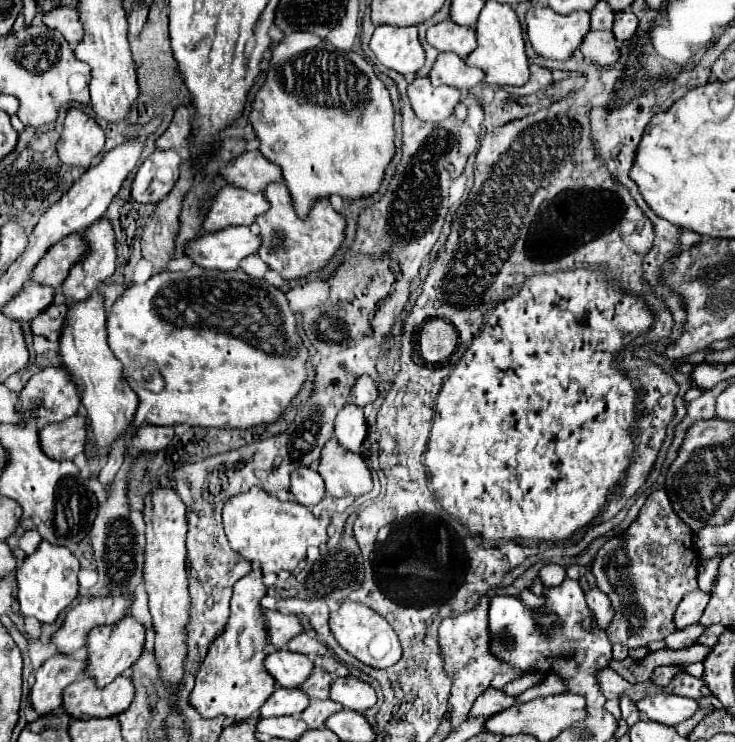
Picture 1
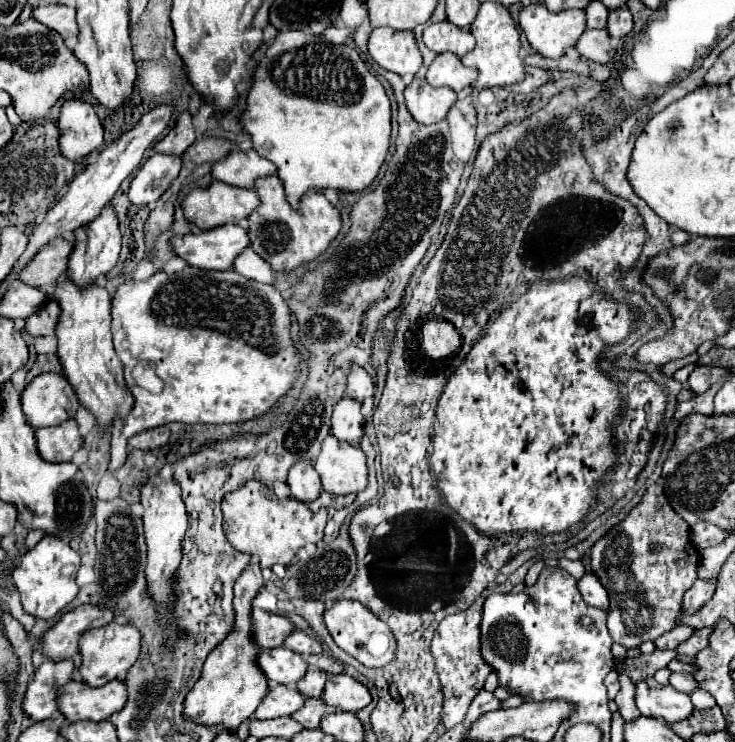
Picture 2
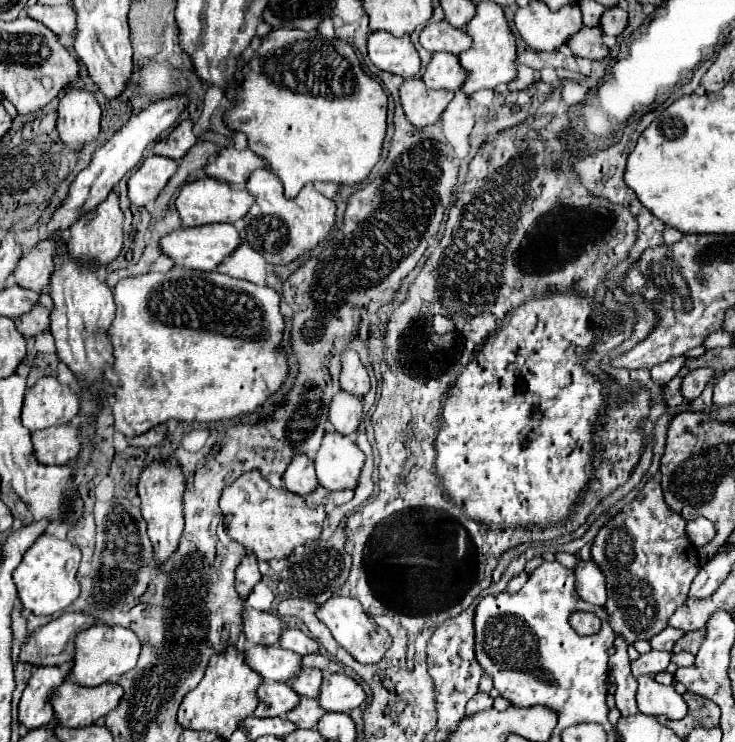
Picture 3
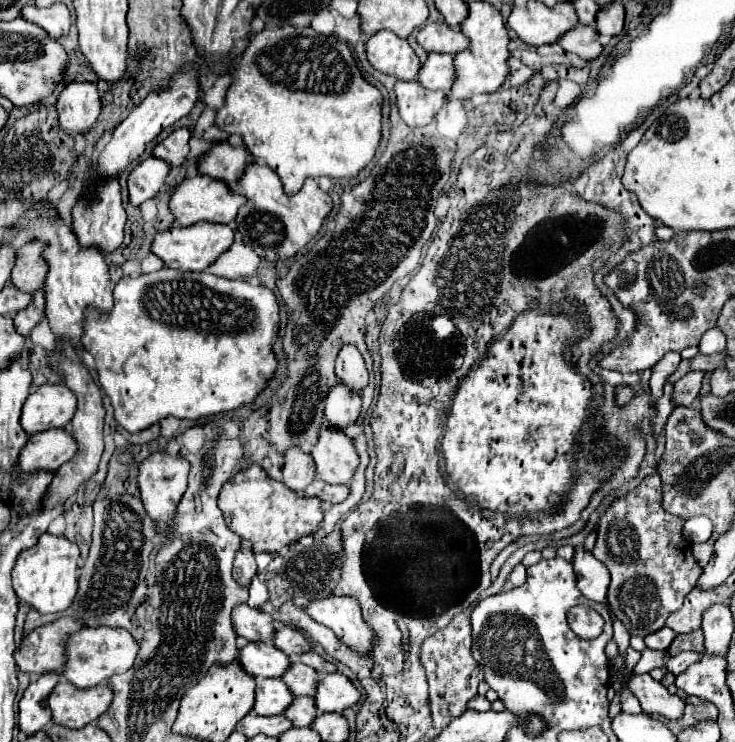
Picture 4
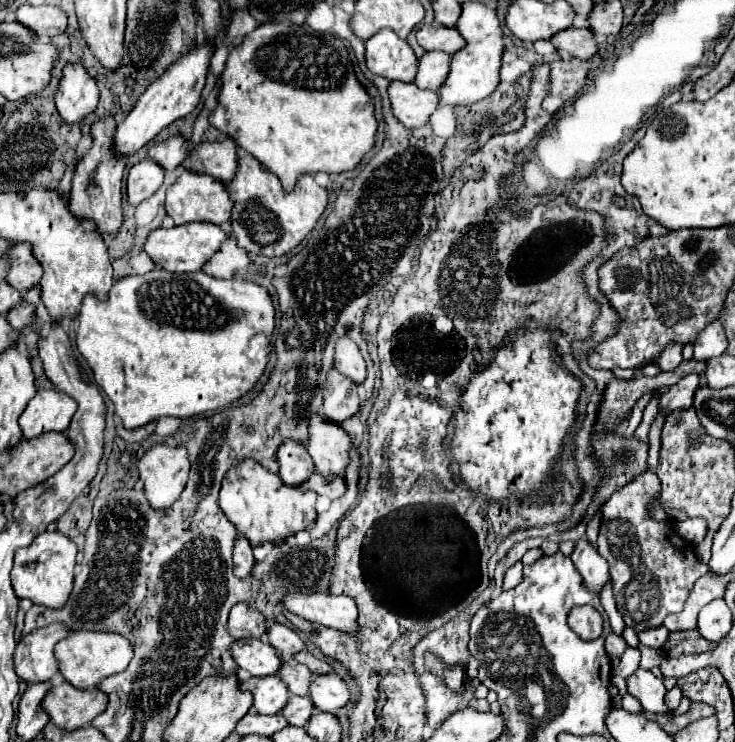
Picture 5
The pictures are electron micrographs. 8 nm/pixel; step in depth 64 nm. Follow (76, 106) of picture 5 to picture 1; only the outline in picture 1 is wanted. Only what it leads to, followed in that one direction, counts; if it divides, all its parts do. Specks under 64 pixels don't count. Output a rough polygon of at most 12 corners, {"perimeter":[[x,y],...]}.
{"perimeter":[[68,108],[58,156],[80,170],[104,148],[104,132]]}

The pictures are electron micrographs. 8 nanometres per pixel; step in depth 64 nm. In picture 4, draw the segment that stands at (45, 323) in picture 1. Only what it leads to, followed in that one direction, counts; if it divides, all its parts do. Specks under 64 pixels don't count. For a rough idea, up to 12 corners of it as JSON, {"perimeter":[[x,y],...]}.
{"perimeter":[[44,292],[32,294],[28,308],[16,312],[14,328],[28,336],[44,314]]}

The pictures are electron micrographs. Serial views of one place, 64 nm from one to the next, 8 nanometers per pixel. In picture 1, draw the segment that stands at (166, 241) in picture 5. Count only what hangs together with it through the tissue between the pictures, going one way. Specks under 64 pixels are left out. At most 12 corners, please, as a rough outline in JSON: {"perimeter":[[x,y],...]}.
{"perimeter":[[228,226],[186,244],[206,270],[238,270],[260,248],[250,226]]}

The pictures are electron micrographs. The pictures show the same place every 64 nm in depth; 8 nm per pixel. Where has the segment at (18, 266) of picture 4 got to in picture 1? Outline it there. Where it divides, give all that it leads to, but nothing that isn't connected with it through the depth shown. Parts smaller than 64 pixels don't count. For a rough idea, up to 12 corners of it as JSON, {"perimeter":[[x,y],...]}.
{"perimeter":[[80,234],[48,248],[32,268],[32,282],[62,286],[84,250]]}

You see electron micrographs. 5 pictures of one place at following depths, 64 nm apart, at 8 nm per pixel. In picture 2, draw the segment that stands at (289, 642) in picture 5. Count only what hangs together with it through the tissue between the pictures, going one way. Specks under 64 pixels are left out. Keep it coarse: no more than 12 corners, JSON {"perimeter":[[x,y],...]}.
{"perimeter":[[302,630],[290,632],[282,646],[304,658],[322,652],[322,644]]}

